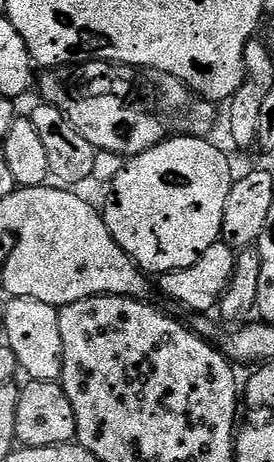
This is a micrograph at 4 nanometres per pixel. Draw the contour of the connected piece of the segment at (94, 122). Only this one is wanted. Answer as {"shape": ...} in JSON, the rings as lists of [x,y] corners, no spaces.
{"shape":[[[89,61],[70,71],[40,72],[37,90],[46,104],[55,105],[70,116],[77,131],[95,149],[130,159],[160,145],[169,133],[157,114],[139,106],[135,98],[135,73],[132,66],[116,65],[114,61]]]}

